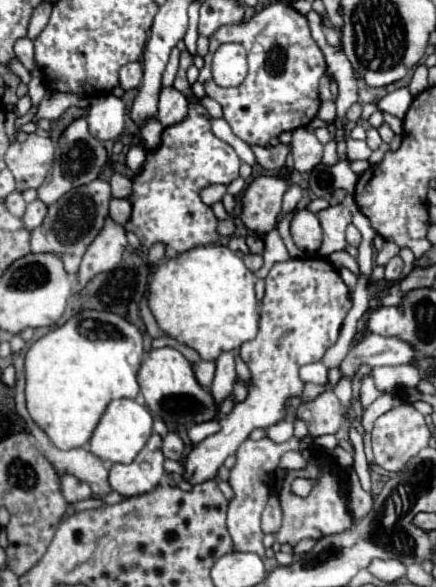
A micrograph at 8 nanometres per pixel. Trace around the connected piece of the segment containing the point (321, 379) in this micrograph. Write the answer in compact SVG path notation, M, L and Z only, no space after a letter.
M317 362L317 364L307 364L301 368L301 378L305 382L313 382L313 384L319 384L319 386L325 386L327 384L327 366Z

